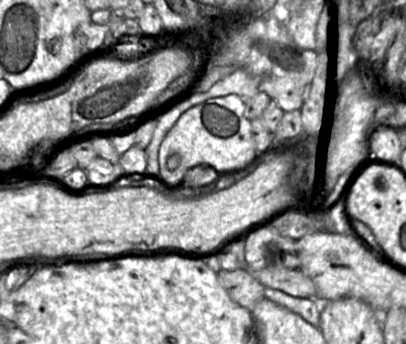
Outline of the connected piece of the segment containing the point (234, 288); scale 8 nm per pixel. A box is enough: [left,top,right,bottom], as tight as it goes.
[217,268,265,312]

